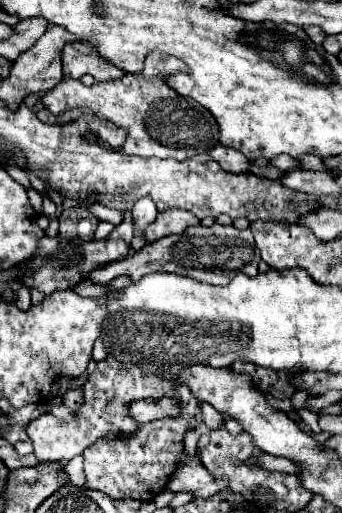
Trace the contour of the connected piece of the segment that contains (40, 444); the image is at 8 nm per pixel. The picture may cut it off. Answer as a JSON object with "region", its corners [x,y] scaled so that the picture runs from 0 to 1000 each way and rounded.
{"region":[[[313,694],[307,702],[284,706],[284,717],[272,721],[272,729],[260,729],[243,760],[249,760],[249,780],[243,780],[243,791],[231,795],[231,811],[213,823],[178,823],[178,819],[155,815],[149,807],[126,807],[120,815],[79,827],[79,850],[96,865],[96,885],[108,889],[114,901],[173,901],[173,904],[184,904],[184,897],[190,897],[190,904],[196,904],[213,889],[237,885],[254,869],[266,869],[284,854],[307,850],[313,842],[325,842],[325,846],[389,846],[401,838],[401,823],[389,815],[377,815],[365,791],[377,784],[412,780],[412,776],[494,772],[500,768],[500,741],[471,737],[471,733],[430,733],[406,717],[377,717],[377,725],[348,725],[342,702],[330,694]]]}

